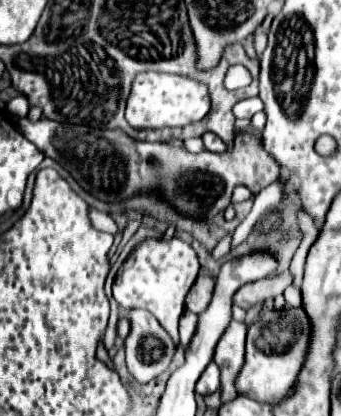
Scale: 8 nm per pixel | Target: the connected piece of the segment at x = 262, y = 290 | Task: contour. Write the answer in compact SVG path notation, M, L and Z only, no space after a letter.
M289 270L279 274L279 276L271 276L271 278L265 278L265 280L257 280L257 282L245 284L233 296L233 304L241 306L243 310L249 310L255 304L263 304L265 300L273 300L277 294L283 294L283 290L289 284L291 284Z

